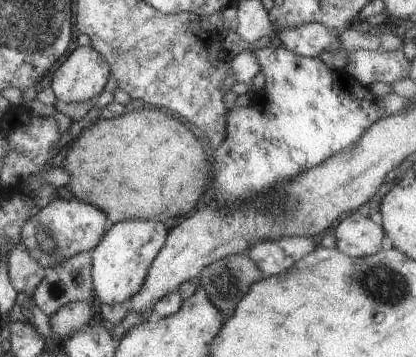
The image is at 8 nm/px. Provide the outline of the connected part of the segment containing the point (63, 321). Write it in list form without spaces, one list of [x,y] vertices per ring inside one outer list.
[[[70,302],[49,317],[49,324],[54,335],[68,337],[96,320],[89,302]]]

